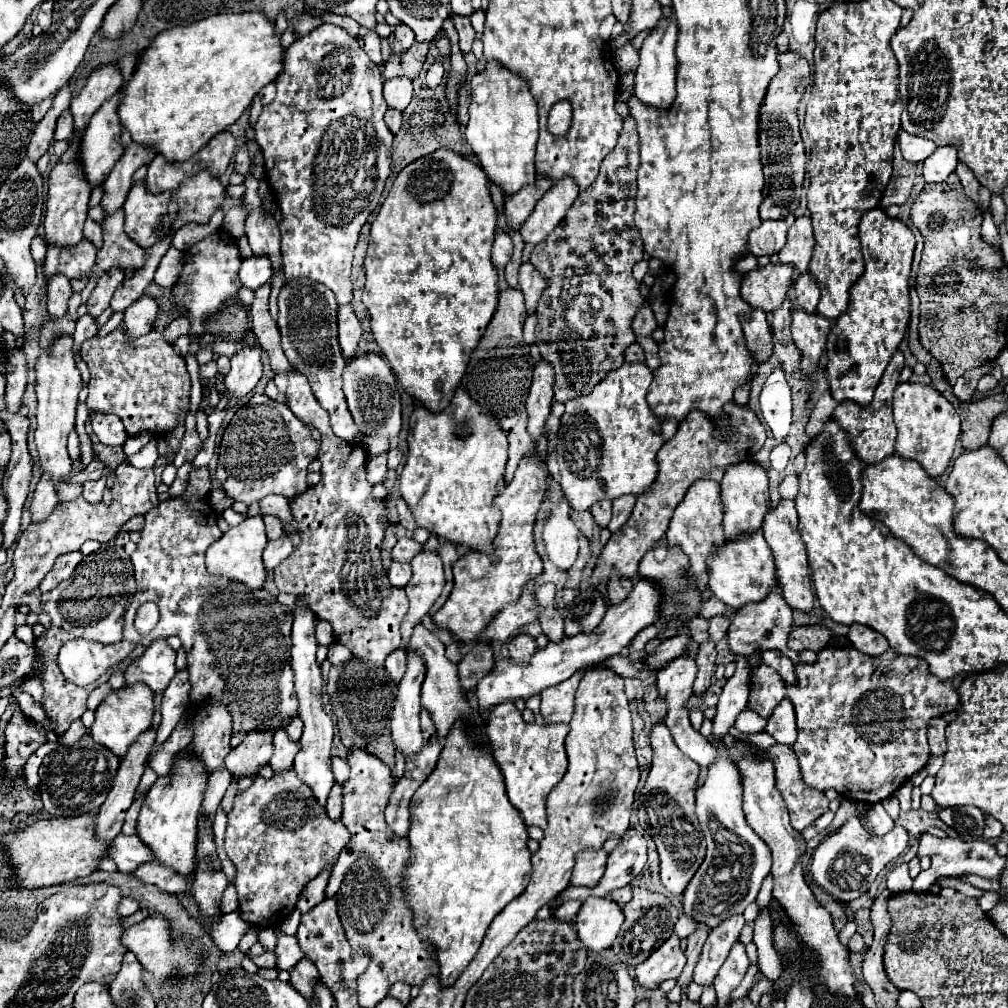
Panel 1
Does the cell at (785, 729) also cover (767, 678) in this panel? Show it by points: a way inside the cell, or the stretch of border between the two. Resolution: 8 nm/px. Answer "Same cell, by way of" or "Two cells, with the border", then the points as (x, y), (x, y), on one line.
Two cells, with the border (767, 719), (769, 719), (769, 717), (772, 715), (774, 708), (777, 707), (777, 705), (781, 703), (781, 701), (786, 697)

